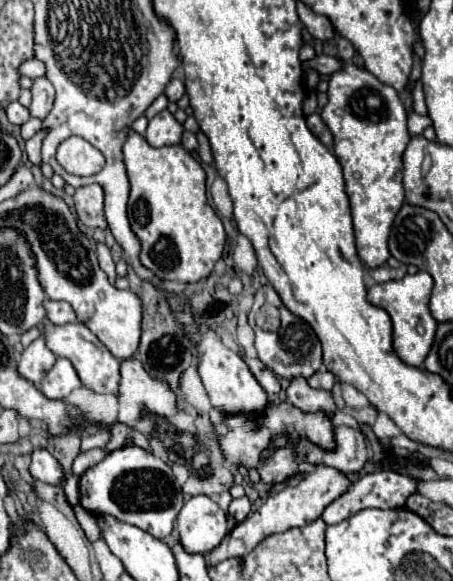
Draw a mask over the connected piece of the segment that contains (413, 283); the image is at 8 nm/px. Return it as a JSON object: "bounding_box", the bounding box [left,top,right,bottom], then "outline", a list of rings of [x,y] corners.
{"bounding_box":[368,272,436,368],"outline":[[[418,272],[414,276],[406,274],[400,280],[374,284],[368,290],[368,302],[378,308],[384,308],[388,312],[388,316],[392,318],[394,352],[408,366],[416,366],[416,368],[420,368],[424,364],[424,358],[430,352],[434,332],[436,332],[436,320],[430,316],[430,310],[428,310],[430,290],[432,290],[432,276],[428,272]]]}

